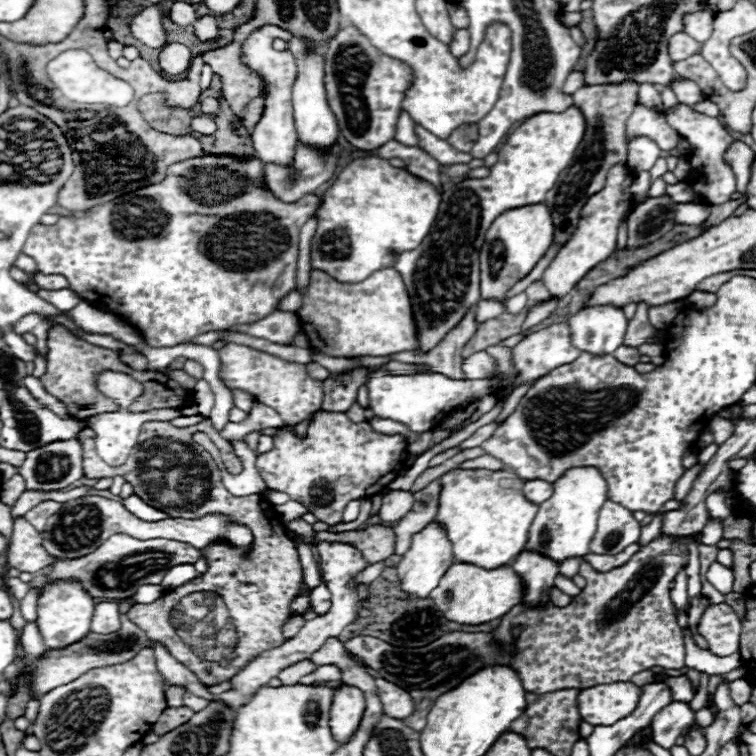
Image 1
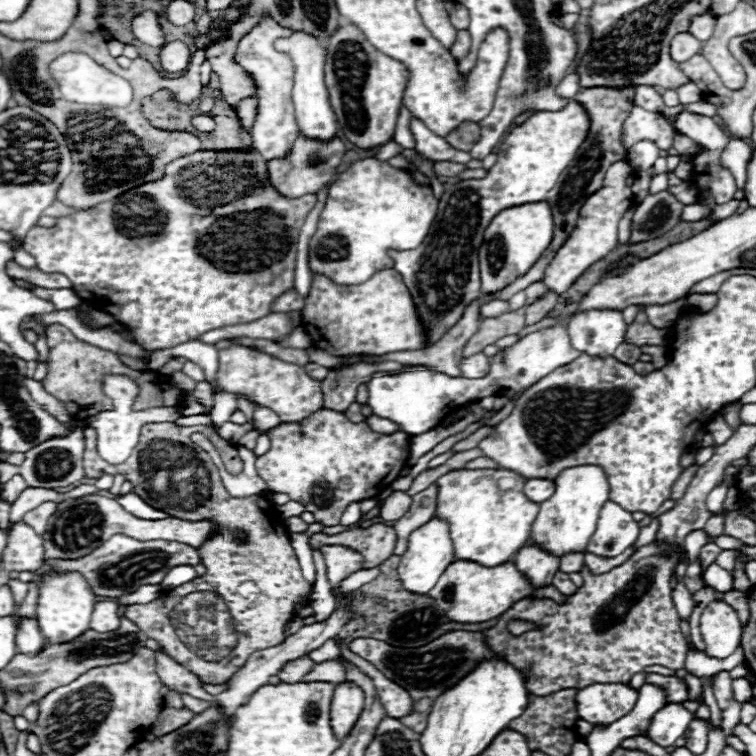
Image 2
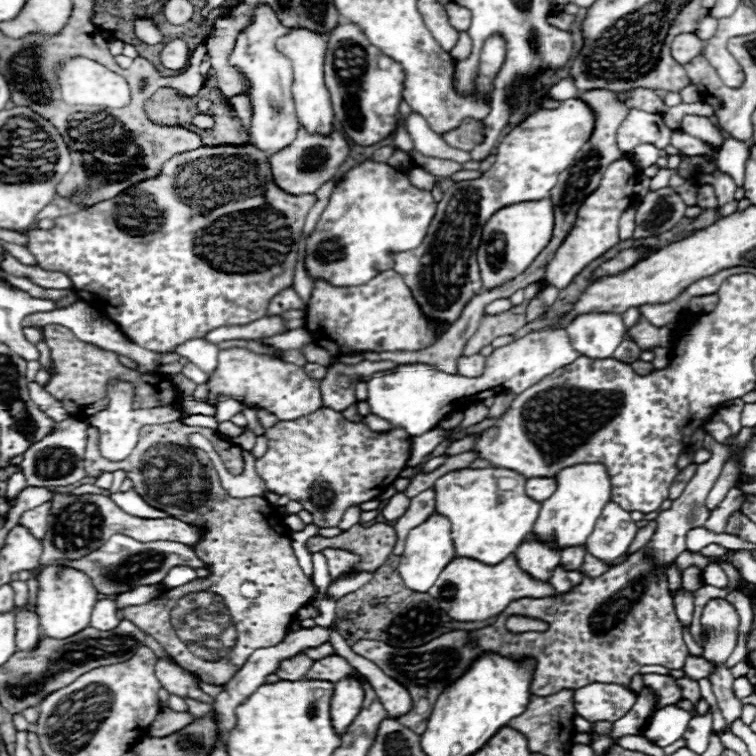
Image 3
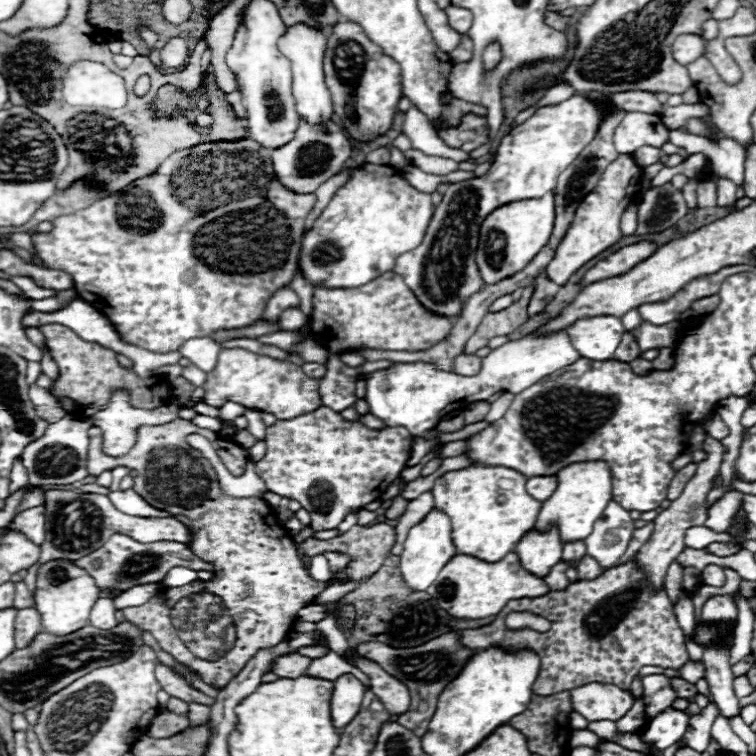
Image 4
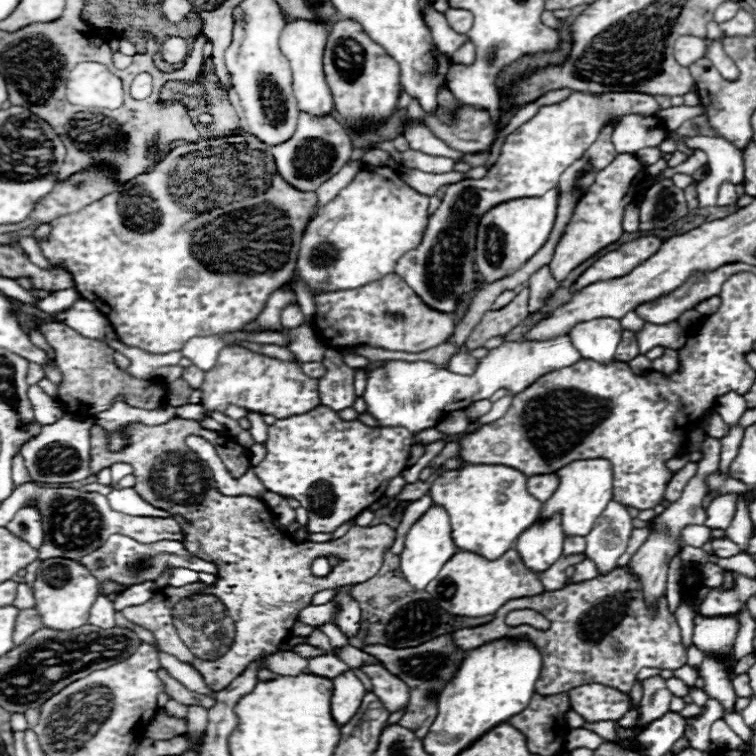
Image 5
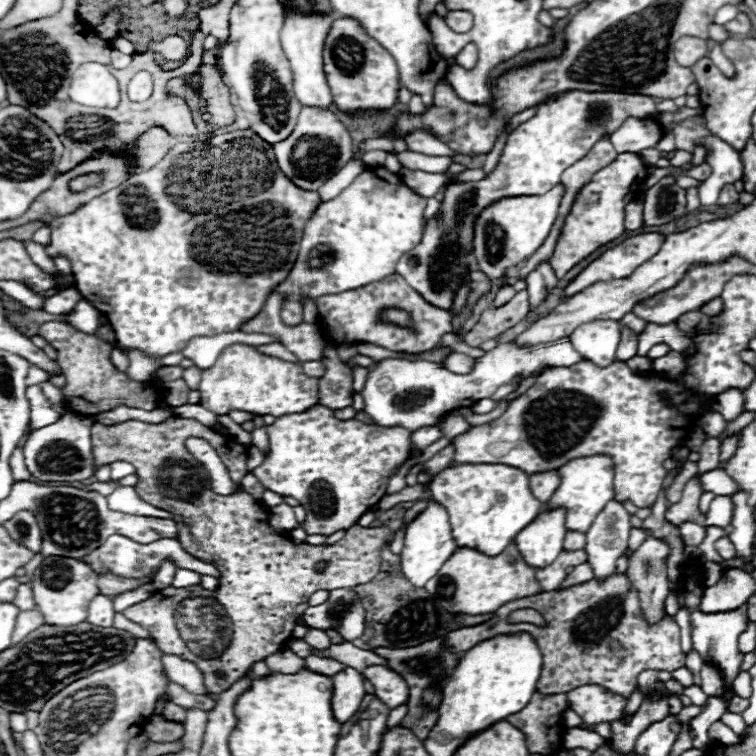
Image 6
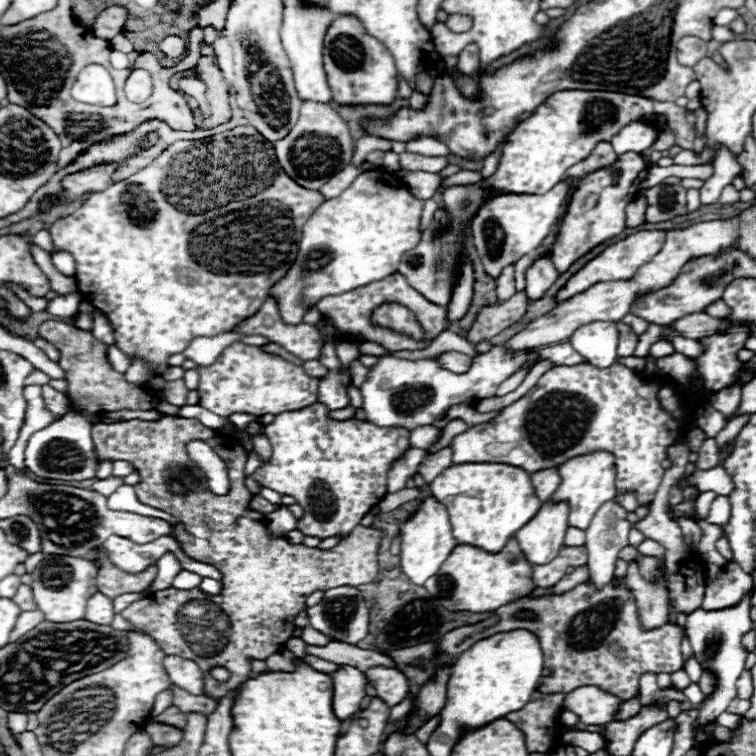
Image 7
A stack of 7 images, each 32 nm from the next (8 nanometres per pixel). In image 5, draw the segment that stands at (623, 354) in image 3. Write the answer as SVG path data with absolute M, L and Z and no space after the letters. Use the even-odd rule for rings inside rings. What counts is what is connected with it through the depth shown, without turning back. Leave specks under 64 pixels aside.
M624 330L624 332L622 332L622 340L620 340L618 348L616 348L616 360L620 360L620 362L630 362L630 360L636 358L638 354L640 354L640 350L638 350L634 332Z

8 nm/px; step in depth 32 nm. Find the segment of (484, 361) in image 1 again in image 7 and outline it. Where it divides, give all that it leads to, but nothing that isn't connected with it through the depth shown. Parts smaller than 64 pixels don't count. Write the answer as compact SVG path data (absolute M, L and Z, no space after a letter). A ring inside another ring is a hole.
M444 352L438 362L440 362L442 368L456 372L456 374L464 374L472 366L472 358L466 356L466 354L460 354L460 352Z

